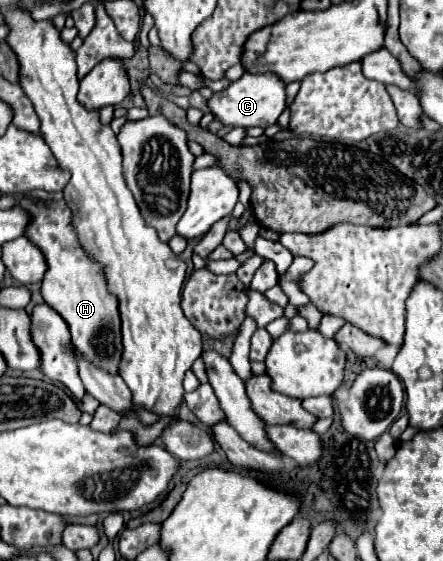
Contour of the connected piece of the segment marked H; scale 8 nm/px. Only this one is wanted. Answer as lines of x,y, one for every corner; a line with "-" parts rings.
40,189
20,195
16,207
30,215
24,237
42,251
48,265
42,279
44,301
68,323
76,349
88,361
116,375
122,353
118,303
116,297
108,291
104,275
100,275
100,263
92,263
92,257
84,251
84,247
80,247
80,241
76,239
76,231
72,227
72,209
68,203
64,203
62,193
48,193

